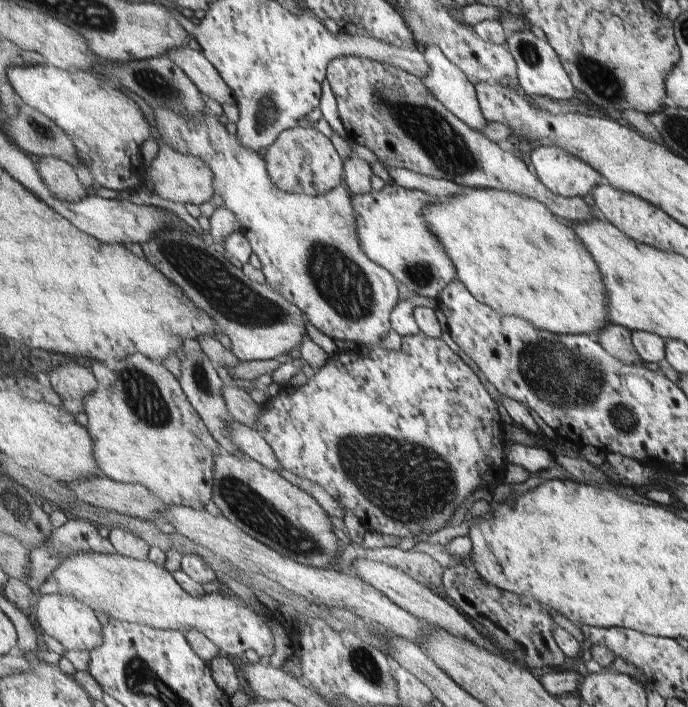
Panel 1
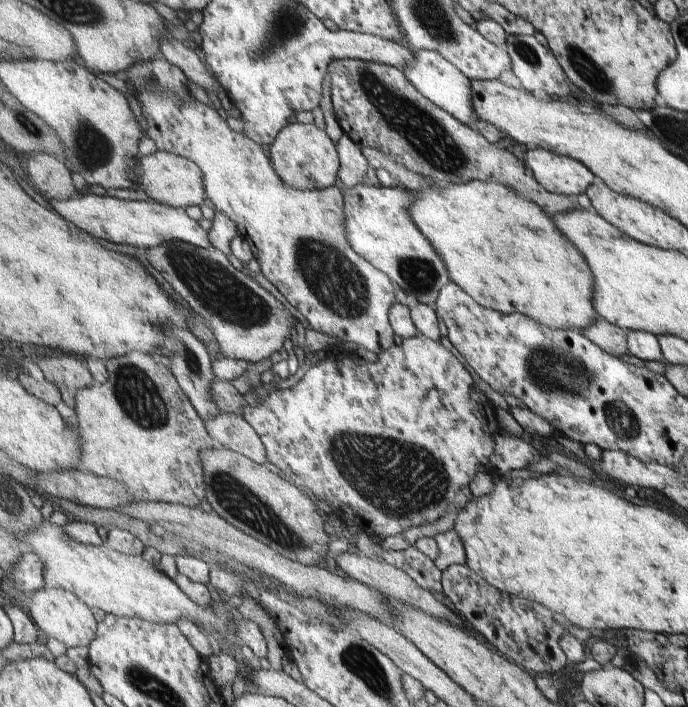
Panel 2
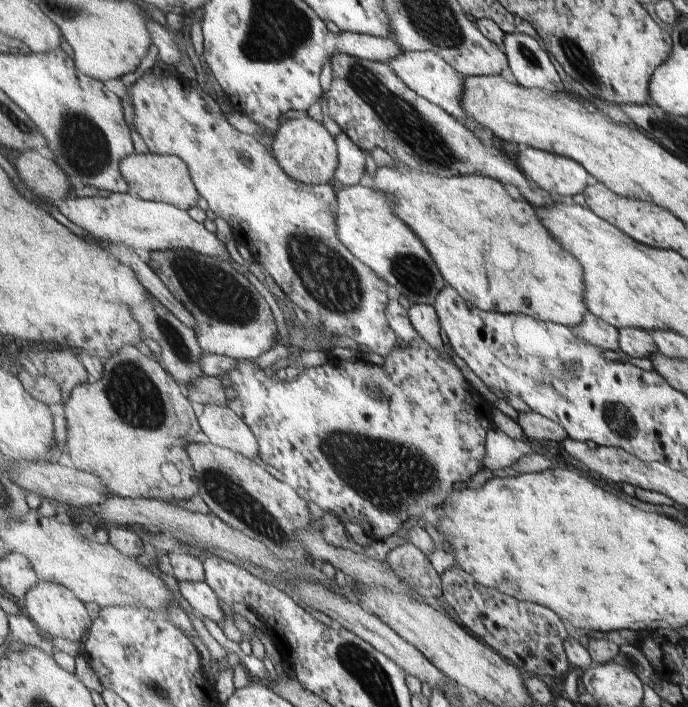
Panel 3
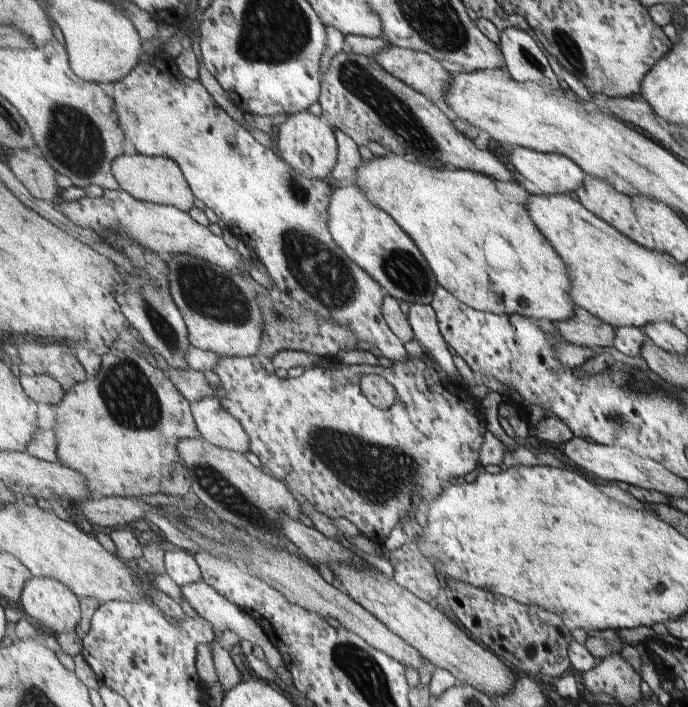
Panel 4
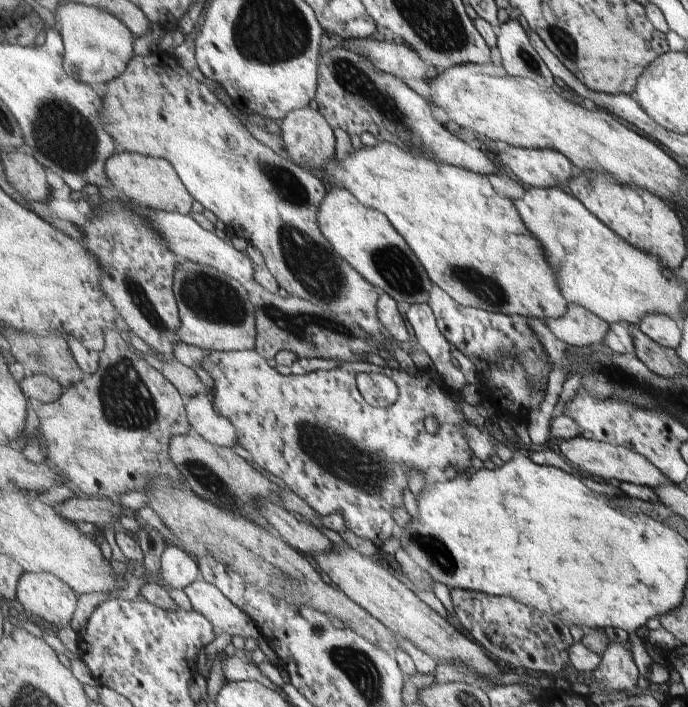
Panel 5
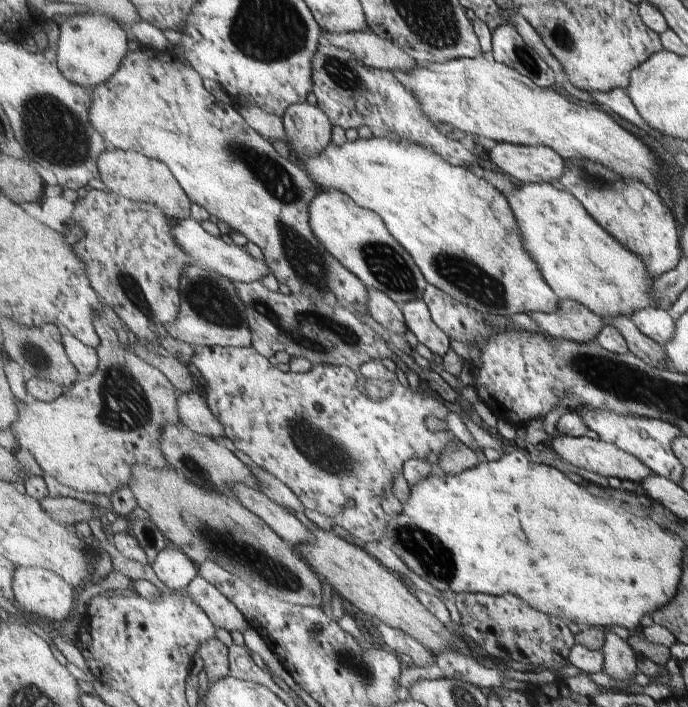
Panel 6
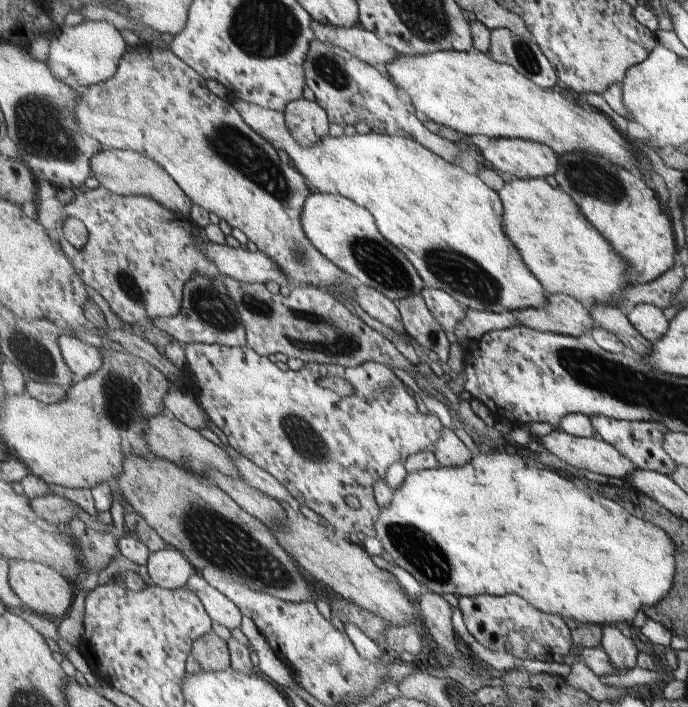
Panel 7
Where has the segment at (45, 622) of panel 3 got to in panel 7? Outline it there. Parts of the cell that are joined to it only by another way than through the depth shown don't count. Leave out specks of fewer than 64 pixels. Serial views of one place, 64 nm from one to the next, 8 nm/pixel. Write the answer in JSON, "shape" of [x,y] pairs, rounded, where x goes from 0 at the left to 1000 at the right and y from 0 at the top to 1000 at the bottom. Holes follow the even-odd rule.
{"shape":[[[19,793],[15,796],[15,827],[33,850],[33,859],[51,867],[89,878],[99,868],[109,842],[108,826],[71,799],[51,793]]]}

